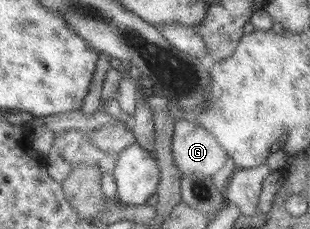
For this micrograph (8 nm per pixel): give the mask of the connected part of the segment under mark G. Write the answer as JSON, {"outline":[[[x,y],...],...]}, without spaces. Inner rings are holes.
{"outline":[[[179,119],[173,134],[174,161],[183,175],[218,175],[228,162],[228,152],[218,139],[193,119]]]}

